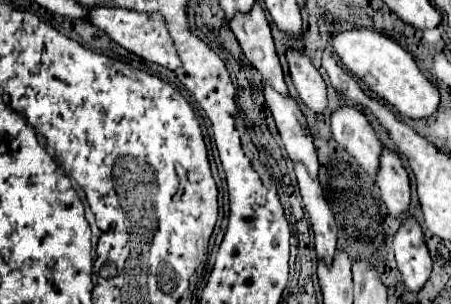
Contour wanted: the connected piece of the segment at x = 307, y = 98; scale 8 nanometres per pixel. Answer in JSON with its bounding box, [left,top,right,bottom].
[286,50,328,114]

